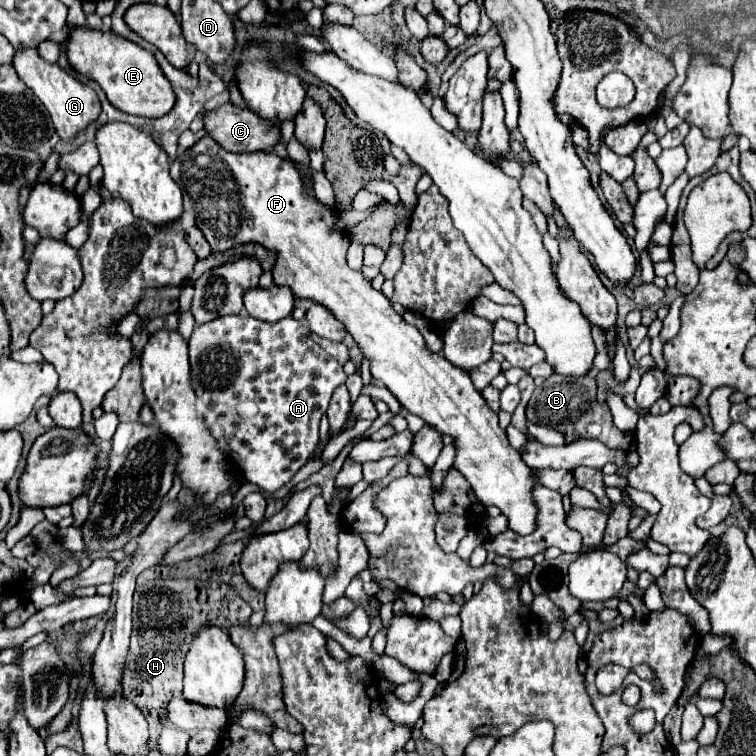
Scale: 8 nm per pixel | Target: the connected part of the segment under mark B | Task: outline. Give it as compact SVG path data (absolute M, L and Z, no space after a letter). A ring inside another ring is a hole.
M593 326L593 340L595 340L595 346L597 346L597 356L595 356L595 368L591 370L591 374L587 374L585 378L561 378L561 376L549 376L541 386L535 388L529 404L527 404L527 410L525 410L525 416L527 416L527 422L539 422L543 426L549 426L561 434L567 436L567 442L573 442L573 440L579 440L581 436L583 438L597 438L601 442L607 444L607 448L613 450L634 450L635 446L631 436L623 434L621 430L617 430L617 426L613 424L613 416L609 412L609 406L607 404L599 404L595 394L597 394L597 386L595 386L595 374L603 368L611 368L611 358L607 354L607 338L605 338L605 332L599 328L599 326Z

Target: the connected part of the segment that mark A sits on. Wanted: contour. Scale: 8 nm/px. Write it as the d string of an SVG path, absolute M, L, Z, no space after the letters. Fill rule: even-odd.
M221 316L195 326L189 338L189 362L205 428L213 438L225 440L225 452L235 468L267 492L279 490L313 456L321 416L333 390L347 380L343 366L291 316L275 324L251 316Z

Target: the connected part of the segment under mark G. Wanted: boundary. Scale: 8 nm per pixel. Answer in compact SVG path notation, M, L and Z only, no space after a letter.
M21 48L21 52L15 50L13 56L13 66L19 74L19 78L35 92L35 96L43 102L43 106L49 110L55 130L61 136L61 140L71 140L75 138L77 132L81 132L89 122L97 120L99 112L101 112L101 104L97 94L93 92L93 88L89 88L87 84L75 80L67 70L63 70L59 64L51 64L45 62L39 56L37 48Z

